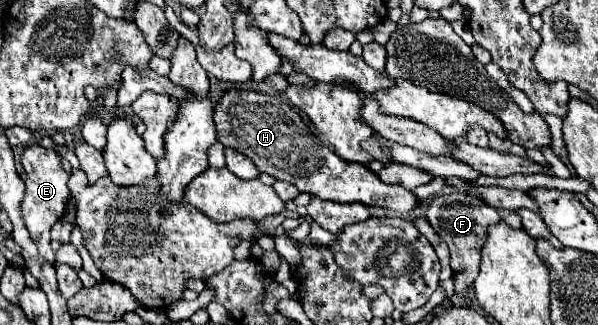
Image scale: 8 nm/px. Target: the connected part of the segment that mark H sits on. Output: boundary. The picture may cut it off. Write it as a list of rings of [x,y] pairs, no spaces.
[[[227,90],[215,106],[213,112],[213,120],[217,126],[217,140],[223,146],[231,146],[235,150],[239,150],[241,154],[249,156],[255,166],[259,168],[259,172],[271,174],[277,180],[285,180],[293,186],[299,188],[299,192],[307,192],[307,194],[315,194],[321,200],[333,200],[333,202],[363,202],[365,206],[381,206],[381,208],[391,208],[395,212],[409,212],[417,206],[417,198],[411,190],[403,190],[401,186],[389,186],[383,184],[377,174],[373,174],[369,168],[365,168],[363,164],[355,164],[355,162],[345,162],[343,158],[339,158],[337,154],[333,154],[333,150],[329,150],[327,144],[319,142],[315,138],[313,132],[309,132],[307,124],[303,122],[301,114],[297,110],[293,110],[285,100],[275,98],[275,96],[267,96],[255,90]]]

